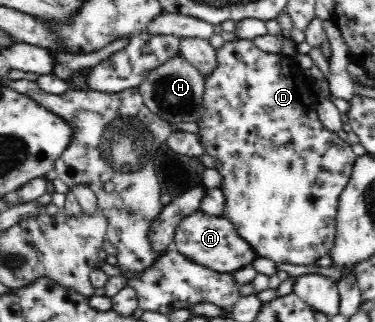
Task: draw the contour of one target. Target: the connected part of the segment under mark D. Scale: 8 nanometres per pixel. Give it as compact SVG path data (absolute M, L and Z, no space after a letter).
M238 40L233 43L225 43L224 46L216 50L218 57L218 69L206 77L205 94L204 94L204 115L198 122L200 126L200 135L198 142L206 148L206 153L210 157L216 157L220 161L217 170L223 177L221 186L226 196L225 210L223 215L226 216L236 228L238 235L246 240L252 246L257 257L267 257L275 263L291 263L292 265L316 265L318 259L329 255L330 250L334 247L336 231L337 209L340 194L346 184L350 181L352 167L357 156L352 152L352 147L347 141L342 141L337 133L326 130L318 118L316 94L311 88L313 79L303 75L293 57L287 57L283 54L264 53L257 49L251 40Z

